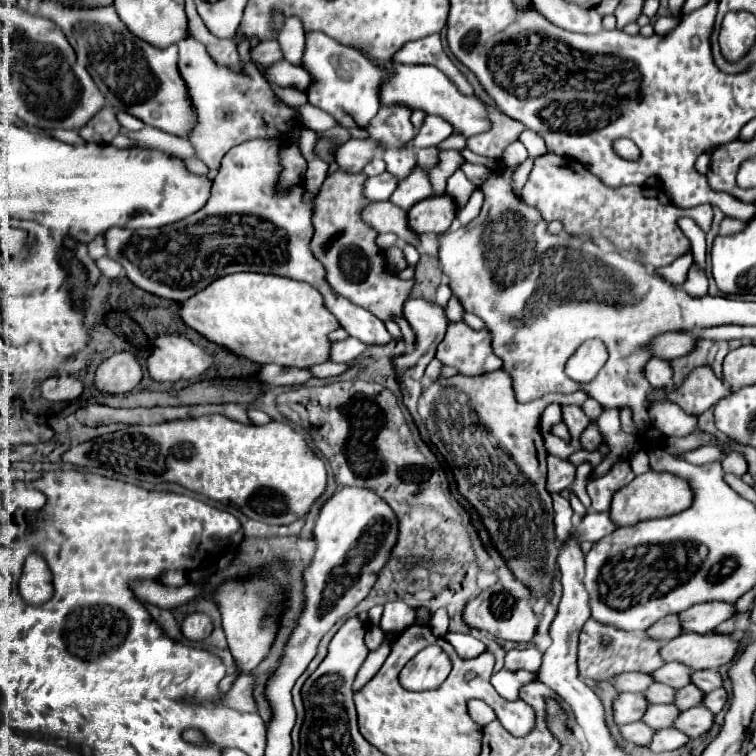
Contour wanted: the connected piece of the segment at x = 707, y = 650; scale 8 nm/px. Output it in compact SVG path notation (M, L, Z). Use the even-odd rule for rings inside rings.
M682 633L680 637L664 643L660 655L666 661L688 663L692 669L718 669L722 665L730 665L740 653L740 641L730 635L720 633Z

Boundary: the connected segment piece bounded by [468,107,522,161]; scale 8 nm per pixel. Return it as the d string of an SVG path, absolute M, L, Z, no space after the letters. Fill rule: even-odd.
M494 107L492 109L492 129L488 133L480 133L480 137L470 137L468 147L484 157L492 157L496 161L502 159L502 153L508 143L516 141L522 133L522 125L506 115L500 115Z

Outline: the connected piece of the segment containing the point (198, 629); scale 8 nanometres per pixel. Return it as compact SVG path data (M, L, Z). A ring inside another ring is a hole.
M190 613L182 621L182 633L190 641L202 641L212 633L212 619L206 613Z

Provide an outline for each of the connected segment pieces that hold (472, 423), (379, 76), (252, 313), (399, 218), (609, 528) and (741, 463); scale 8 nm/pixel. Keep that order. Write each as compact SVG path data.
M498 369L498 371L492 371L492 373L486 373L486 375L480 375L480 377L464 377L464 375L456 375L456 377L442 377L438 379L436 383L432 383L428 389L424 389L424 399L428 403L428 407L432 409L432 417L428 419L428 441L436 447L436 451L444 457L444 461L450 465L452 473L454 473L454 479L458 483L458 491L476 507L476 511L482 515L482 521L492 537L492 543L494 547L502 553L502 557L506 559L508 567L514 571L516 579L518 581L524 581L524 585L528 585L536 597L542 597L544 593L550 591L550 579L552 579L552 571L556 567L556 557L558 557L558 549L554 547L554 509L552 509L552 497L550 493L546 491L546 449L544 449L544 443L542 443L542 437L540 437L540 415L544 411L546 405L550 403L558 403L558 405L584 405L584 401L588 399L588 395L584 391L576 391L576 393L546 393L534 401L528 401L528 403L518 403L516 397L514 397L514 389L512 389L512 377L504 371L504 369Z
M306 33L304 69L312 71L314 83L308 91L308 103L330 113L340 125L364 127L380 109L380 89L390 73L378 63L364 57L358 49L340 45L326 33Z
M236 273L216 279L212 285L182 303L180 315L188 327L202 333L208 341L224 345L232 353L246 357L254 363L276 363L284 367L312 367L330 361L332 341L328 339L328 333L340 327L338 319L328 311L322 295L316 293L312 285L288 277L262 273Z
M392 201L368 205L366 211L364 211L364 219L378 233L394 233L402 241L406 241L406 243L414 245L416 249L420 249L420 235L416 235L416 233L412 233L412 229L408 229L406 211L400 209L398 205L394 205Z
M588 513L580 525L574 529L574 537L578 541L600 541L602 537L614 533L618 525L610 519L610 513Z
M728 451L726 459L722 461L722 467L724 467L724 473L732 473L736 477L742 477L744 473L748 473L748 463L736 451Z

